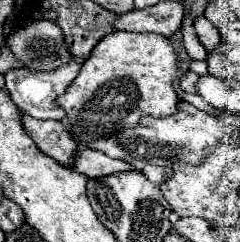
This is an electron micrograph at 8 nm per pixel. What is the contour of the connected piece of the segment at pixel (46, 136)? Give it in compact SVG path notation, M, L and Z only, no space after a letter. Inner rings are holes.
M23 115L21 123L45 155L53 157L61 165L69 165L73 161L77 143L73 143L73 137L67 133L67 129L61 125L61 121L35 119L35 117Z

